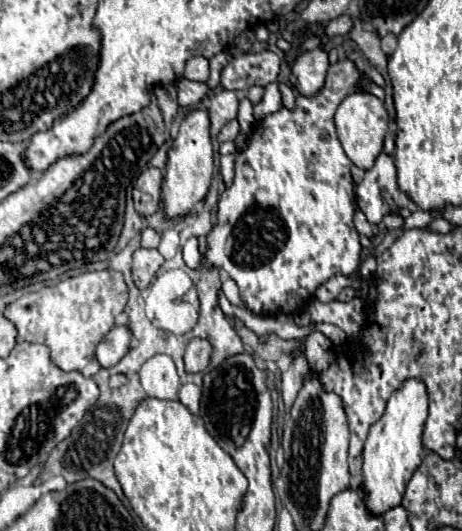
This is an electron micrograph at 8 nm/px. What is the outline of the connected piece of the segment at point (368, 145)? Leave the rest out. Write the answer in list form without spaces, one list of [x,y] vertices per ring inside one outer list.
[[[353,93],[337,107],[335,125],[339,141],[347,153],[347,157],[361,169],[371,169],[377,155],[383,151],[383,137],[387,133],[387,111],[381,99],[371,93]]]

